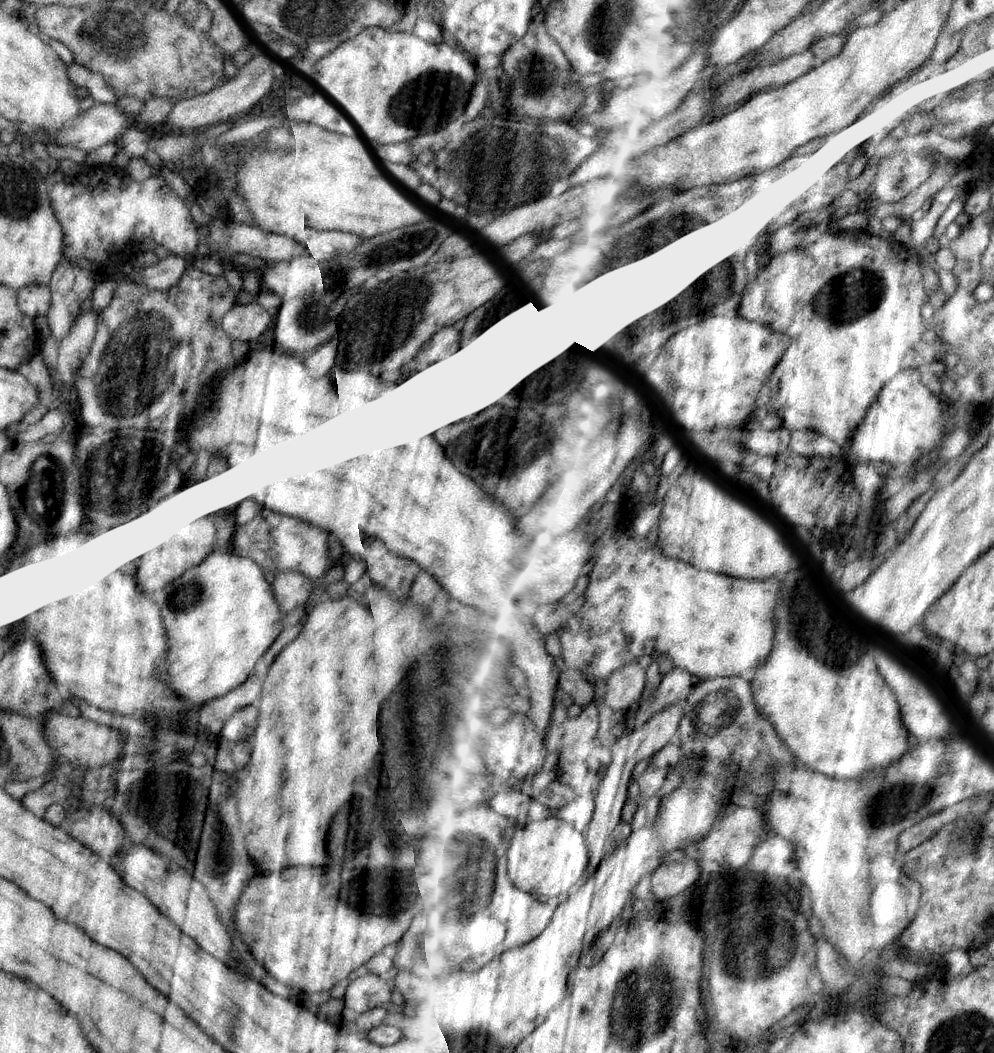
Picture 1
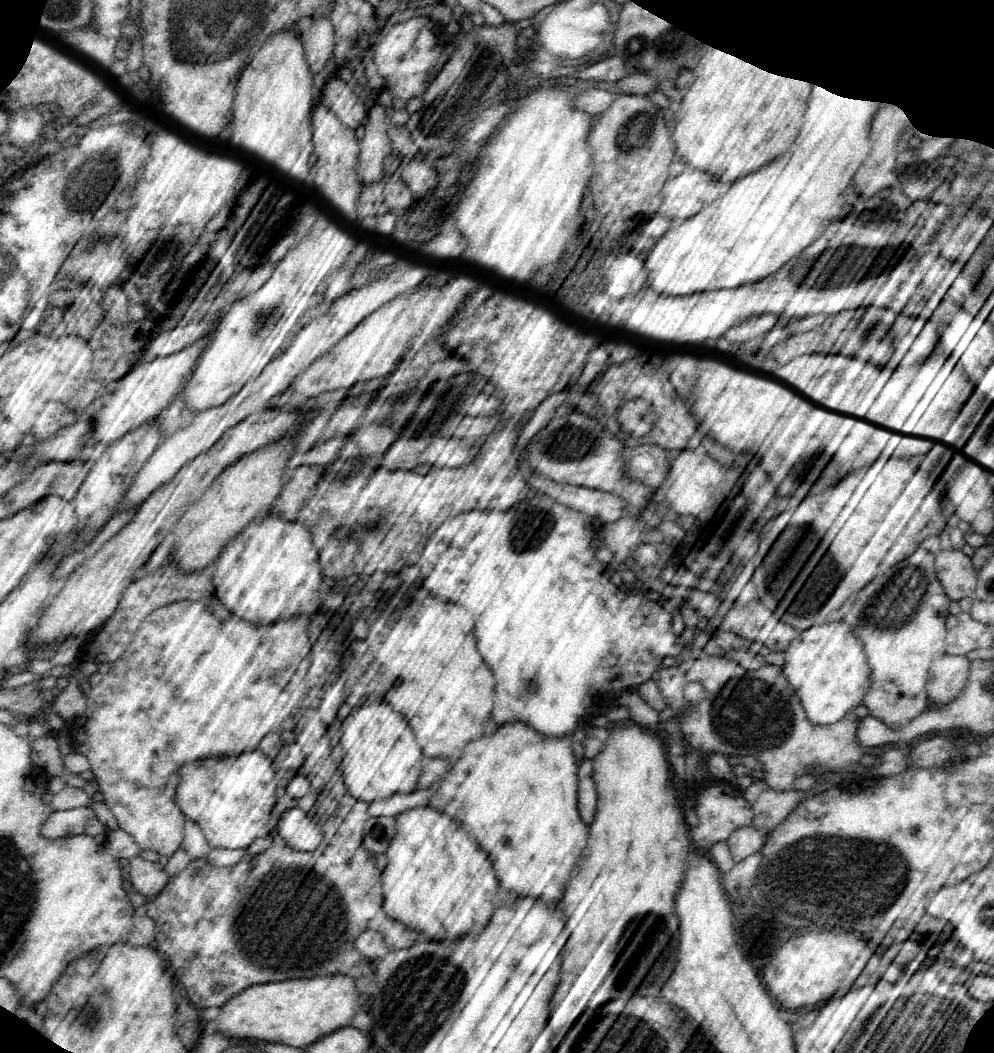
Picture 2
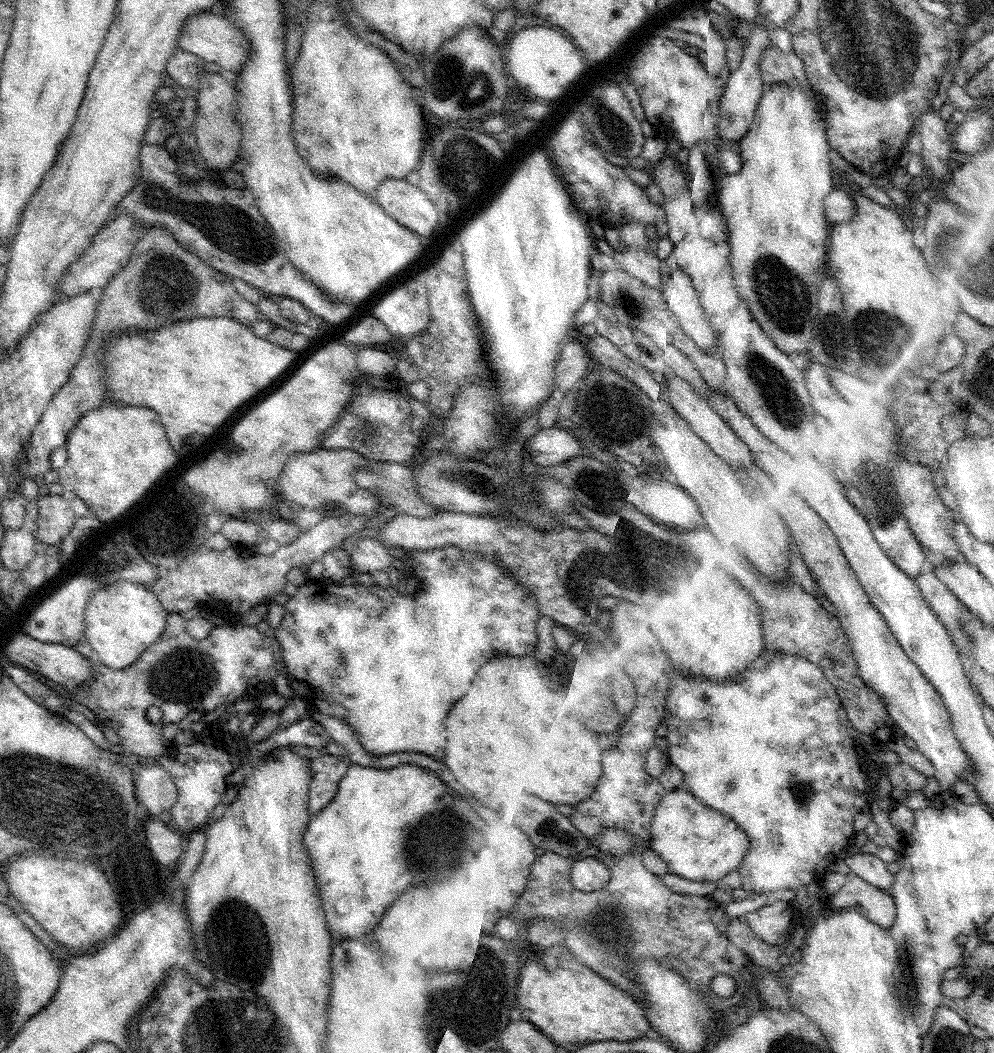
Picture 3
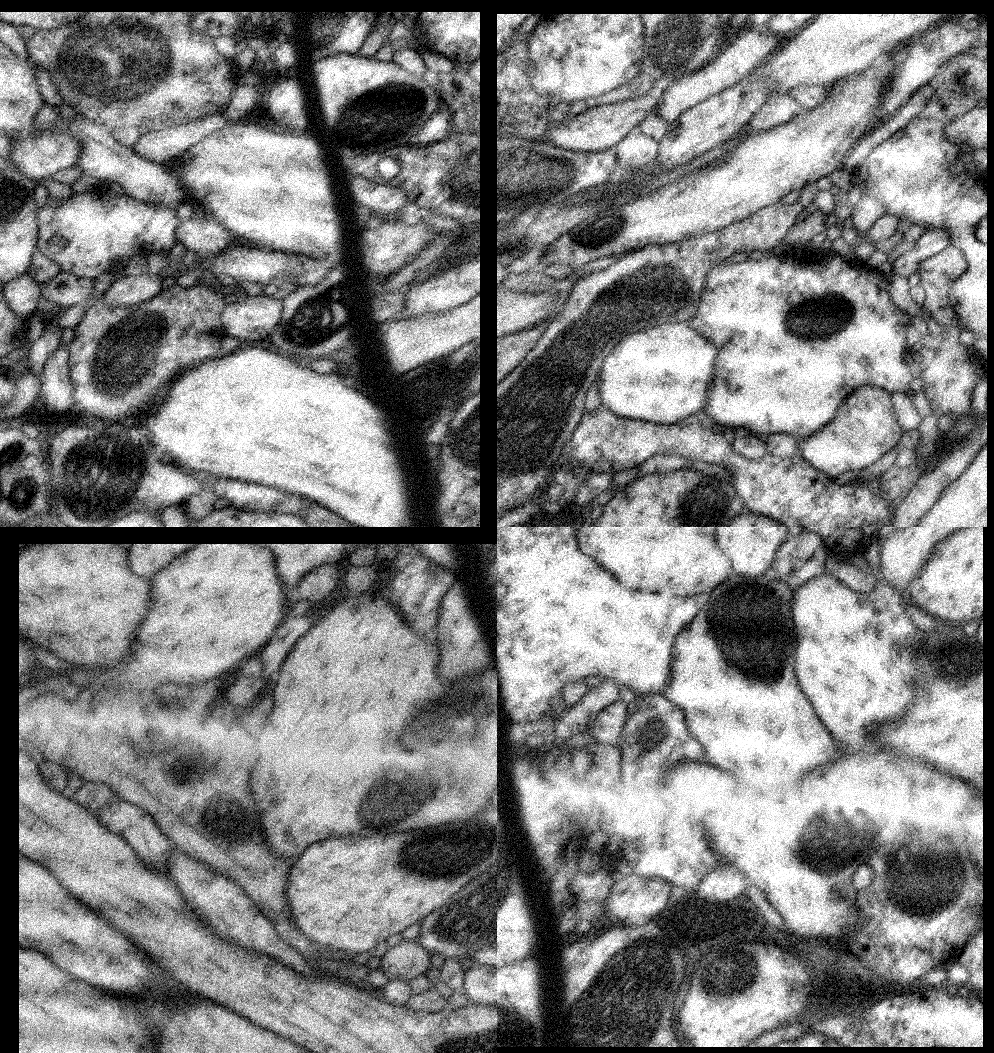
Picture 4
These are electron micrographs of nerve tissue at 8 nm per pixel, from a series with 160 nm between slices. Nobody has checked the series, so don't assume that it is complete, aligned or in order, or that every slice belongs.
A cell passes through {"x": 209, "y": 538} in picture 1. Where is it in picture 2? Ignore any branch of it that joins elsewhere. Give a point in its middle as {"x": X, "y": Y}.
{"x": 687, "y": 195}

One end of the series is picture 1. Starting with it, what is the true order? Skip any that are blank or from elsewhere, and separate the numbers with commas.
1, 4, 3, 2

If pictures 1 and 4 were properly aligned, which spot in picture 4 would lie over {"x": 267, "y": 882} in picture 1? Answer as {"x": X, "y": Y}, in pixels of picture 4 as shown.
{"x": 302, "y": 852}

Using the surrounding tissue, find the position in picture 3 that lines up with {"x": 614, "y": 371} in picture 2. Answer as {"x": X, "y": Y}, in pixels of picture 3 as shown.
{"x": 402, "y": 392}

